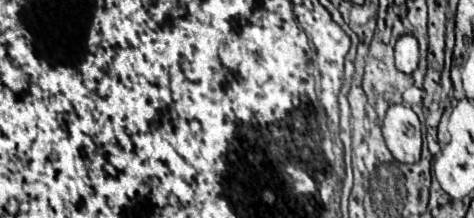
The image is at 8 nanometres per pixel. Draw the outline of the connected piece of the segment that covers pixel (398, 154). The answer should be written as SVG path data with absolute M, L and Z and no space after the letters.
M398 104L386 110L382 120L382 134L390 154L402 164L416 164L422 150L420 120L410 106Z

